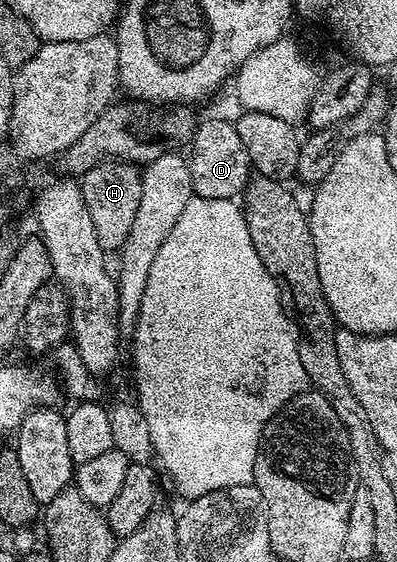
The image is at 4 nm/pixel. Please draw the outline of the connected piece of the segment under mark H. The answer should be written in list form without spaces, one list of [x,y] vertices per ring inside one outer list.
[[[107,160],[94,166],[94,170],[86,170],[78,183],[86,210],[90,212],[90,222],[94,222],[98,242],[106,250],[120,249],[126,242],[126,234],[130,234],[134,217],[138,215],[138,202],[142,198],[141,169],[125,160]]]

